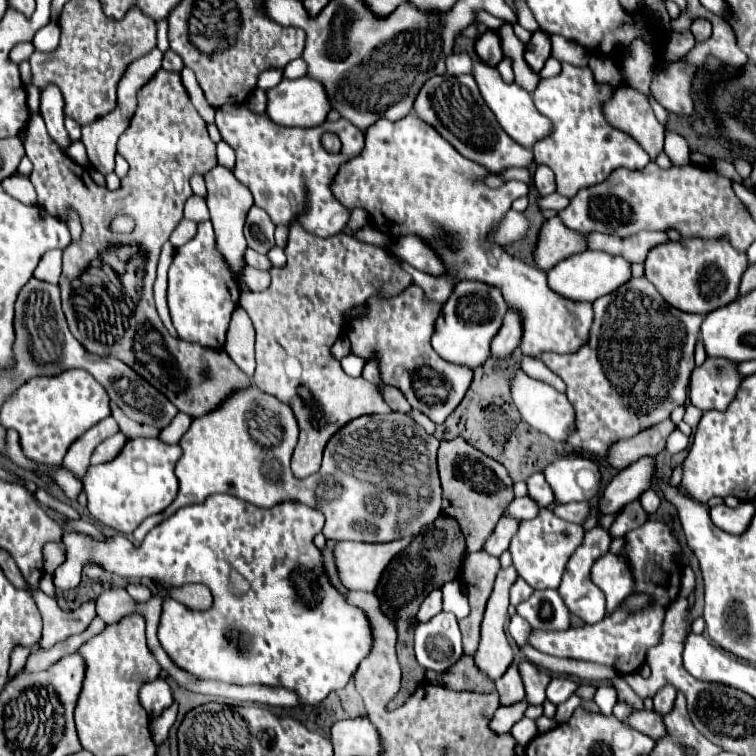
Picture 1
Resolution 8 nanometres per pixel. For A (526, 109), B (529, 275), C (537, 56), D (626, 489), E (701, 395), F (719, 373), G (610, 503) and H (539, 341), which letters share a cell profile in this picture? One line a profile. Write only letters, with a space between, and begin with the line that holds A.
A
B H
C
D G
E F

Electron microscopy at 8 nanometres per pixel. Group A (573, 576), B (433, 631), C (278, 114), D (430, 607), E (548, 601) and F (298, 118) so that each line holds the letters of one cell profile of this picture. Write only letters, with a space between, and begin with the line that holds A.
A
B
C F
D
E

